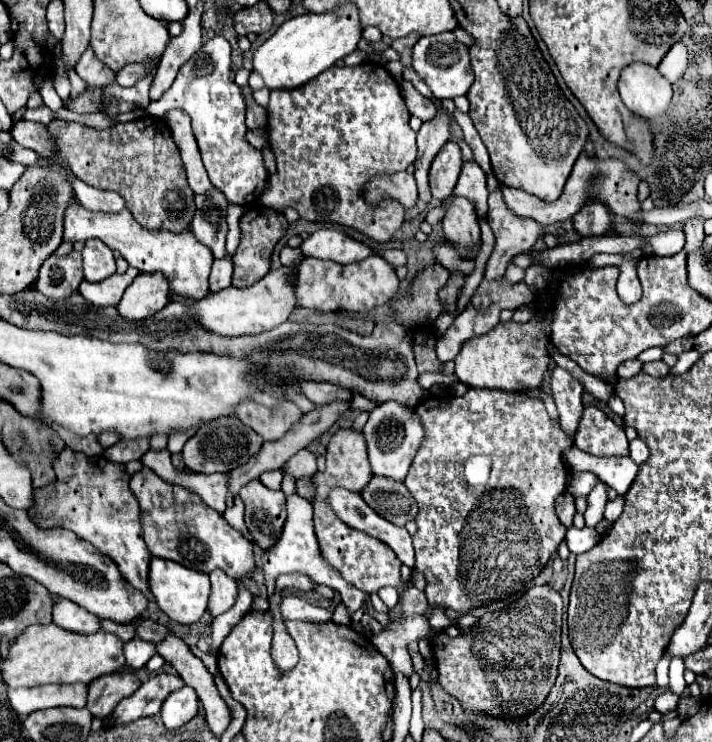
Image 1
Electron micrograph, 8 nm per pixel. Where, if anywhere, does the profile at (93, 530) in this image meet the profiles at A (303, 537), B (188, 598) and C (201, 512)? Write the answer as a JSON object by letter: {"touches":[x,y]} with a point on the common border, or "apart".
{"A":"apart","B":{"touches":[148,581]},"C":{"touches":[139,517]}}

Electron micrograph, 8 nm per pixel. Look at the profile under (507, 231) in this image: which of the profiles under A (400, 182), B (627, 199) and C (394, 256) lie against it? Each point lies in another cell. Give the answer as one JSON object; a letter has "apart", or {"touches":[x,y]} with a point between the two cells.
{"A":"apart","B":{"touches":[515,213]},"C":"apart"}

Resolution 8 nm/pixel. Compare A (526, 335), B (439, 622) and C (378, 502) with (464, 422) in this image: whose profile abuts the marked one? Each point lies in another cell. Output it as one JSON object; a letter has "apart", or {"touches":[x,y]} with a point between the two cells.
{"A":{"touches":[497,388]},"B":{"touches":[440,607]},"C":{"touches":[413,498]}}

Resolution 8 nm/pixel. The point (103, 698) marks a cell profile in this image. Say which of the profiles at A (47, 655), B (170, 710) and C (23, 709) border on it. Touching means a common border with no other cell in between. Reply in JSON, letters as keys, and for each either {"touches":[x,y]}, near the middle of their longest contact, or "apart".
{"A":{"touches":[105,675]},"B":"apart","C":{"touches":[86,696]}}

